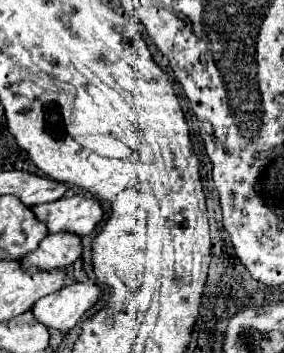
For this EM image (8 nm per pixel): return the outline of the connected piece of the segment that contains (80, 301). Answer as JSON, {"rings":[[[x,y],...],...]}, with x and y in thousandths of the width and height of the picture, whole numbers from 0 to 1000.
{"rings":[[[264,799],[130,850],[116,867],[116,890],[165,929],[236,941],[349,856],[349,844],[356,816],[342,805]]]}

